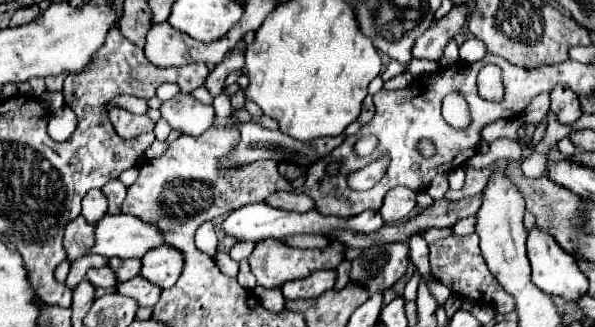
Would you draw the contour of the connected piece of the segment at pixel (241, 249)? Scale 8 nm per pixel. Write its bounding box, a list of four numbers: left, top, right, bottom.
[229,241,257,262]

